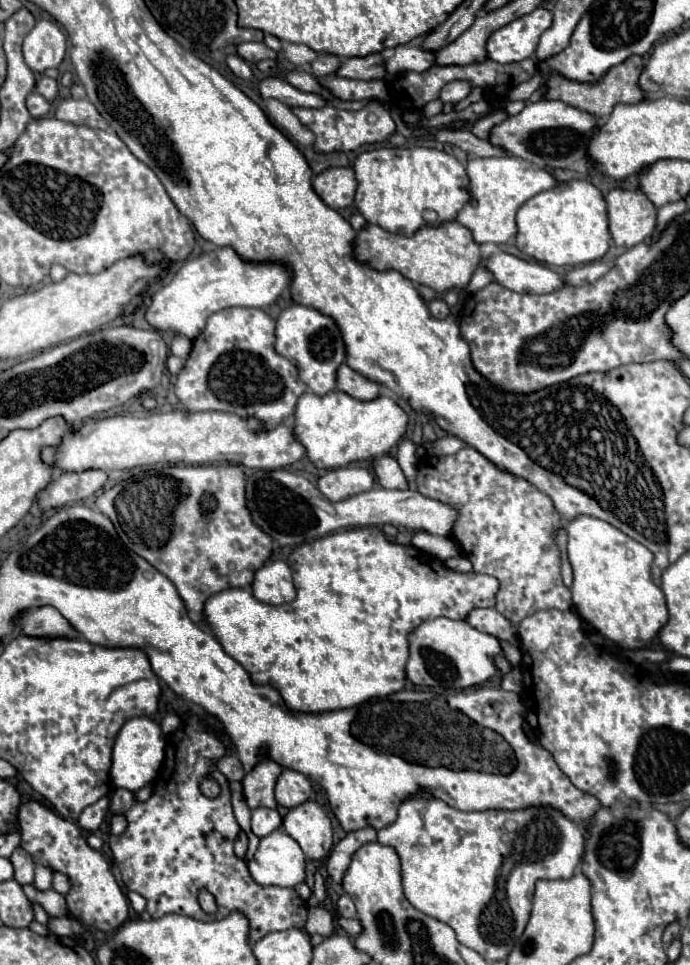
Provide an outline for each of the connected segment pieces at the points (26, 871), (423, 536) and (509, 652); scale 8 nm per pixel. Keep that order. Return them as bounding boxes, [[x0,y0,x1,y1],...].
[[9,847,31,885],[411,531,461,561],[503,643,522,668]]

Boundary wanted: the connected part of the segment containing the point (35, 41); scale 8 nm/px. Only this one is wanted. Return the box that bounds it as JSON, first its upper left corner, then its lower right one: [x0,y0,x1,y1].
[23,19,67,73]

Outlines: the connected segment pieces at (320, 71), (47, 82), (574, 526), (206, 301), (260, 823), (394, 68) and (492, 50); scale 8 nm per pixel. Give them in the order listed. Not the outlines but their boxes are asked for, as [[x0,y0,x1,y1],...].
[[311,55,341,79],[35,77,57,99],[567,517,669,649],[145,247,291,339],[251,807,281,837],[385,43,435,75],[487,7,553,63]]

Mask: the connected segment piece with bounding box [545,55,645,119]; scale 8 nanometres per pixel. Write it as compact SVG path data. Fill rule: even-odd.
M631 55L625 63L613 67L603 77L603 81L595 83L595 85L585 85L585 83L563 79L561 75L551 75L547 79L547 95L545 95L545 99L559 99L563 103L569 103L569 105L573 105L577 109L583 109L583 111L595 115L597 119L607 119L617 103L639 103L639 101L645 99L645 93L639 87L639 75L641 75L643 67L645 67L643 57Z

